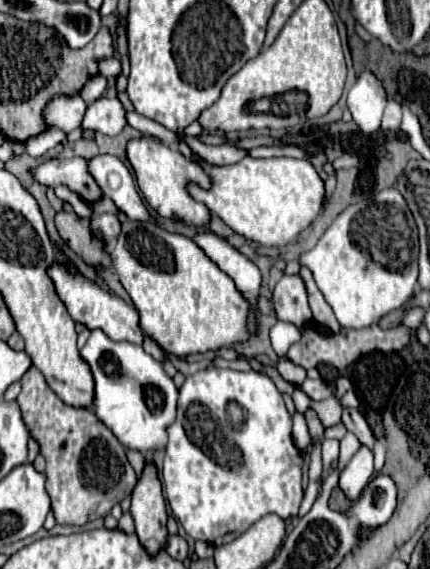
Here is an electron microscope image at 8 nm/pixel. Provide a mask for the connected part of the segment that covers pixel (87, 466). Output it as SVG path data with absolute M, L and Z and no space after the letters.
M32 365L24 377L20 379L22 391L16 397L16 403L20 407L24 425L30 433L30 437L38 443L40 455L46 459L46 493L52 501L52 511L58 523L62 525L84 525L92 519L102 519L110 513L110 509L120 503L124 497L132 493L132 487L136 485L136 473L132 465L126 459L124 445L114 437L114 433L94 415L90 409L76 409L66 403L62 403L56 393L48 387L42 373Z

